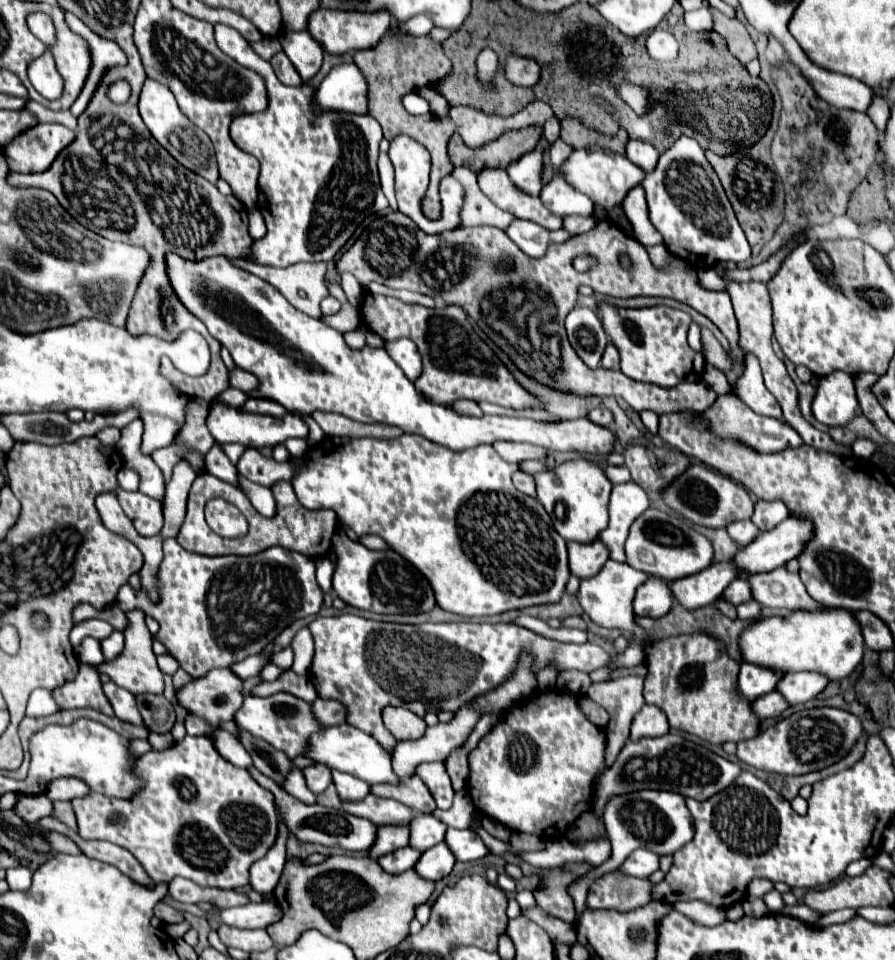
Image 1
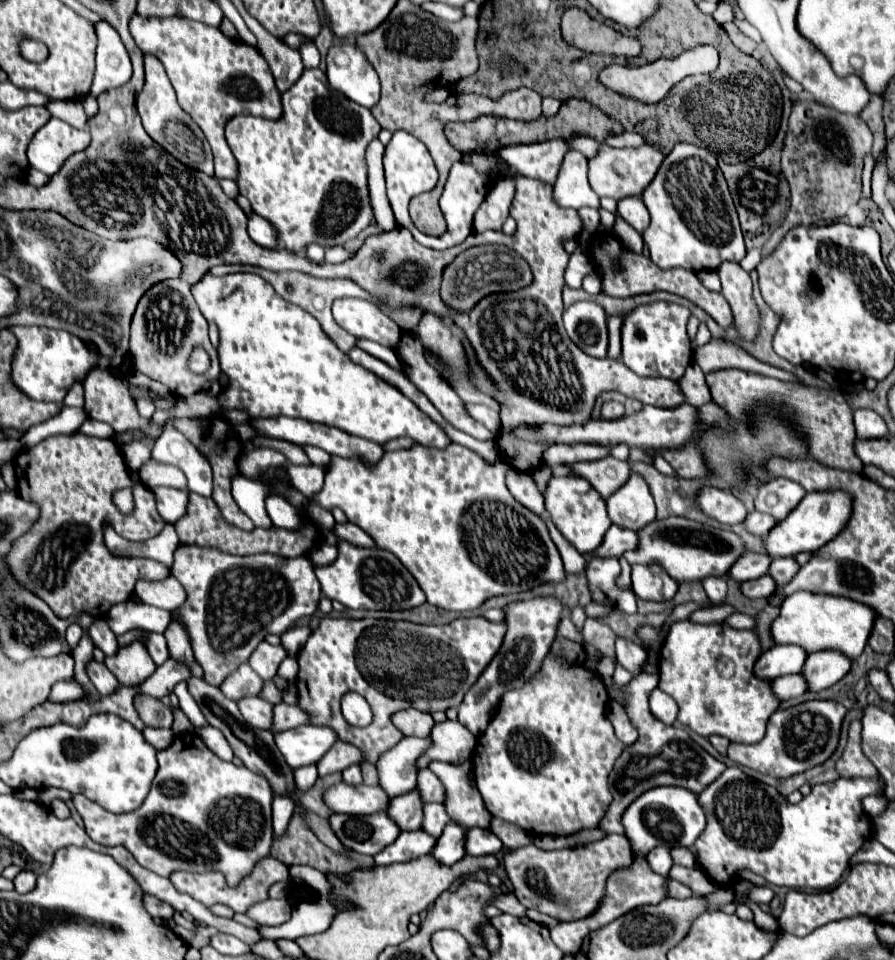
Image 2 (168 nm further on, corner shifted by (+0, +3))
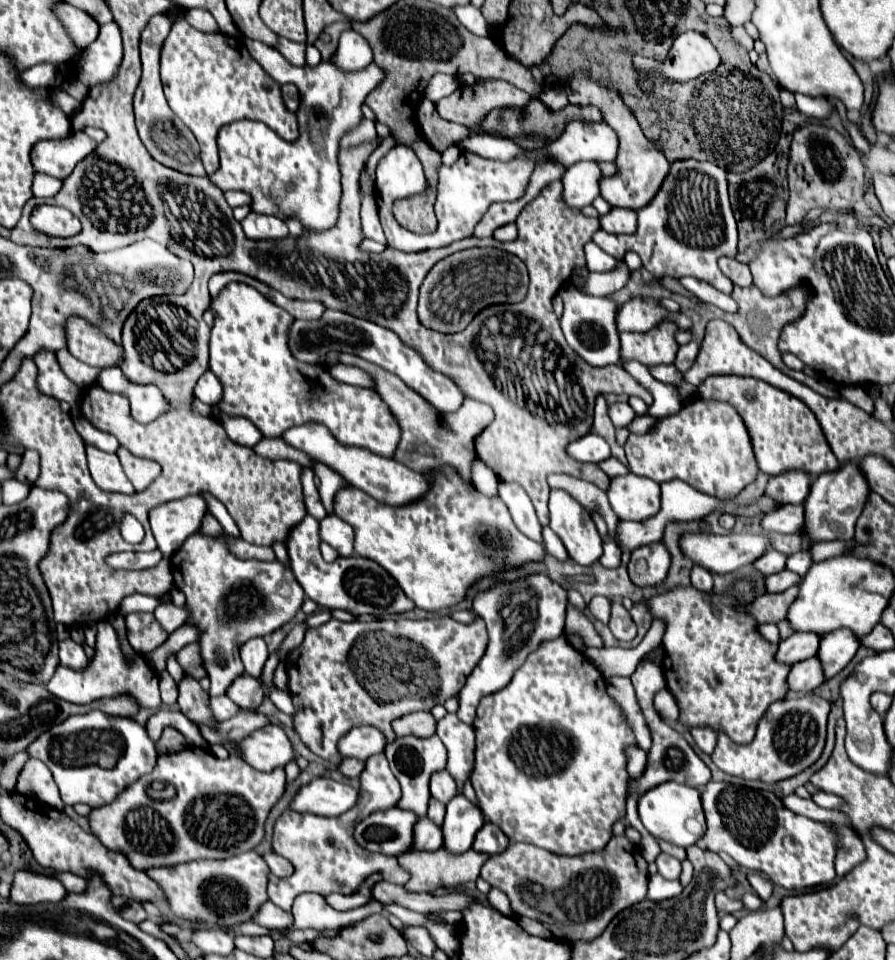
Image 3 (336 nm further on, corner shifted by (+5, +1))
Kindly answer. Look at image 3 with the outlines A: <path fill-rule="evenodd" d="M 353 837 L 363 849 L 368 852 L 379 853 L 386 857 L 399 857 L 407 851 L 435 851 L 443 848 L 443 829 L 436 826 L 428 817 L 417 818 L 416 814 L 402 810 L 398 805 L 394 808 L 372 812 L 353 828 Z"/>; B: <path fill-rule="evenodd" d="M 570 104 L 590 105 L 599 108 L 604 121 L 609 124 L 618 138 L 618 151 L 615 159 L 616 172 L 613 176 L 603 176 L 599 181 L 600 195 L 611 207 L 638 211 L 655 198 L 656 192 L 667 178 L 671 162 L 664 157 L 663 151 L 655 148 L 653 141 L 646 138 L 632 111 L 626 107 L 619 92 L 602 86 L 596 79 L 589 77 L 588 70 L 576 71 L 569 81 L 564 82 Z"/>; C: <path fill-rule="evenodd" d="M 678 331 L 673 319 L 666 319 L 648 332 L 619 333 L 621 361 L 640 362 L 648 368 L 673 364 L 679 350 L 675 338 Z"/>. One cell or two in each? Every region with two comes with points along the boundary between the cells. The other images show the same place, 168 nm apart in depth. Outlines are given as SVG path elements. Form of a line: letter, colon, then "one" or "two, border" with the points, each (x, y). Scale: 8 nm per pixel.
A: two, border (419, 819), (414, 825), (413, 844), (410, 849)
B: one
C: one

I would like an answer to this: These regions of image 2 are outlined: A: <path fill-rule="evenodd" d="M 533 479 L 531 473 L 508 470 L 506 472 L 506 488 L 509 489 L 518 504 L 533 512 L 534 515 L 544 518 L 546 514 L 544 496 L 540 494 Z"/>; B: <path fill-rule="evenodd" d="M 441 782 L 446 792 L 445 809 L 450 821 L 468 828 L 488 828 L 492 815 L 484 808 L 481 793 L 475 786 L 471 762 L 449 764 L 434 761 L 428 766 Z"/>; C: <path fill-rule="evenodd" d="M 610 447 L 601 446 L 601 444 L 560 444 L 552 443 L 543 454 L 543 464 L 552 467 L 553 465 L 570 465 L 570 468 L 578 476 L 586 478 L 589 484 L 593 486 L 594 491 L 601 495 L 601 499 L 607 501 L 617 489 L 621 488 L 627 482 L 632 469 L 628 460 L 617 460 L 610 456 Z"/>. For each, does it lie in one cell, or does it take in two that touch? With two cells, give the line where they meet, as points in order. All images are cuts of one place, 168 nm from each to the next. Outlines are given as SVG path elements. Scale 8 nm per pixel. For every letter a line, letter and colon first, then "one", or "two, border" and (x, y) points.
A: one
B: one
C: two, border (609, 455), (600, 459), (576, 461), (570, 465)

